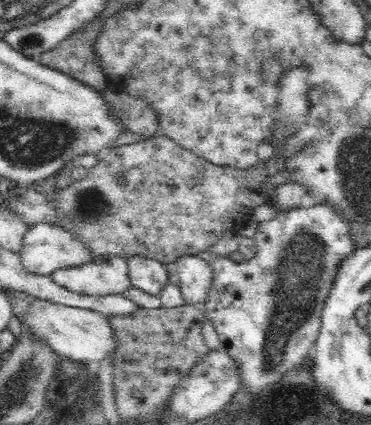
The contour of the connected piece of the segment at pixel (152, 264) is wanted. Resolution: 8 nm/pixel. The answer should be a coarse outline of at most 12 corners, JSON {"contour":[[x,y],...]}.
{"contour":[[135,253],[126,257],[132,286],[155,296],[169,268]]}

